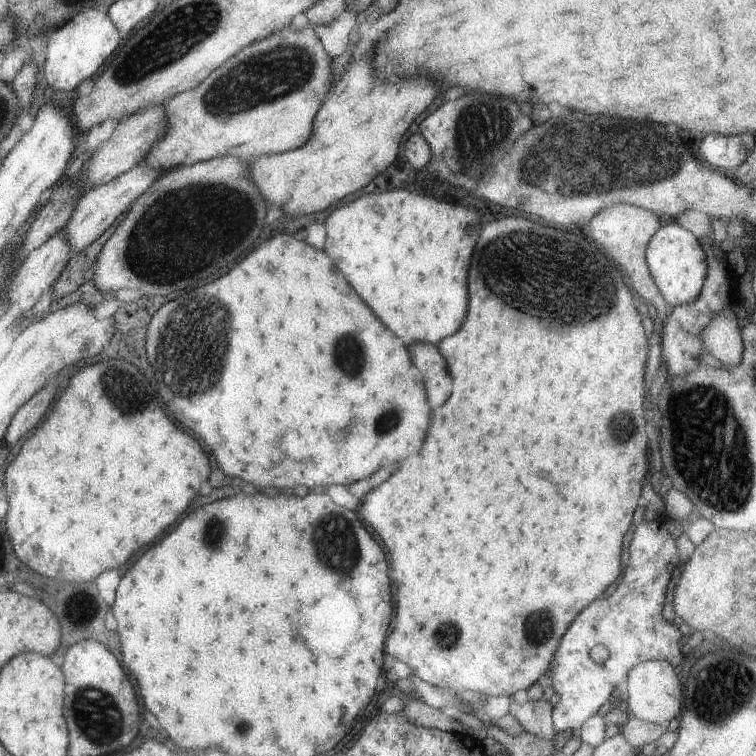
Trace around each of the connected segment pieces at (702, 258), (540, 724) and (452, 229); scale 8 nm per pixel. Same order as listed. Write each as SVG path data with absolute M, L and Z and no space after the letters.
M665 221L652 236L646 250L646 261L664 299L674 307L693 302L704 287L707 278L707 257L698 238L676 222Z
M512 699L509 714L520 722L525 732L534 734L537 738L552 740L557 735L552 724L553 706L554 701L529 699L524 704L518 704Z
M400 188L400 190L392 190L392 192L384 192L384 194L366 194L360 196L358 202L352 202L348 206L336 208L330 218L326 220L326 228L328 228L328 238L326 238L326 246L324 250L330 254L330 258L334 258L336 266L342 270L342 274L346 276L346 280L354 286L354 290L362 296L362 300L374 310L374 314L396 334L400 336L408 346L410 342L432 342L438 344L442 338L456 334L468 314L468 270L470 270L470 260L472 260L472 252L474 246L478 242L480 236L480 228L482 228L482 220L478 210L468 208L468 206L458 206L454 202L446 202L446 200L438 200L434 196L426 196L426 194L418 194L414 190L408 188Z

